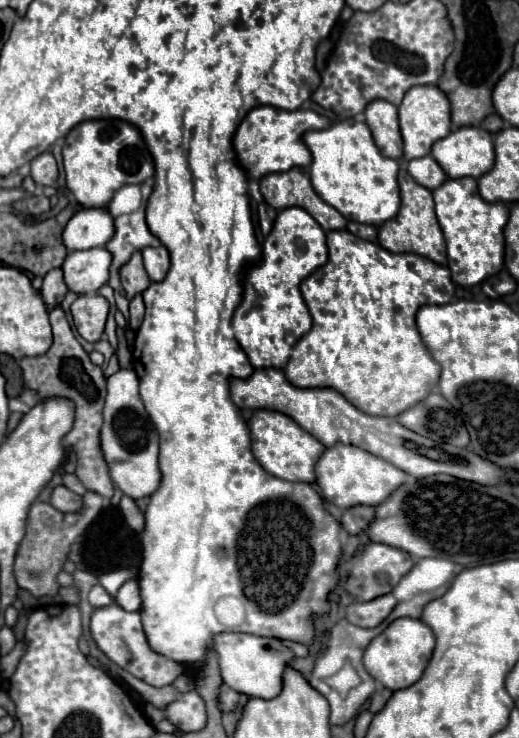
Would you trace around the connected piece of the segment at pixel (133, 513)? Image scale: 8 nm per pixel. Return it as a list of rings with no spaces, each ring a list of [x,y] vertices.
[[[123,496],[121,502],[119,502],[119,508],[121,508],[123,516],[125,516],[125,522],[127,522],[135,532],[141,532],[145,520],[143,520],[143,512],[137,508],[137,504],[133,502],[133,498]]]

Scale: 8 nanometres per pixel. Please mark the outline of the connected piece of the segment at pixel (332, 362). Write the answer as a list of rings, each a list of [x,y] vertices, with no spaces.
[[[347,230],[327,232],[327,246],[327,264],[301,284],[301,294],[313,316],[313,328],[295,344],[289,364],[285,366],[285,376],[299,388],[333,388],[371,416],[399,416],[425,400],[439,382],[441,368],[419,336],[415,314],[425,304],[453,302],[455,284],[451,272],[417,254],[393,254]]]

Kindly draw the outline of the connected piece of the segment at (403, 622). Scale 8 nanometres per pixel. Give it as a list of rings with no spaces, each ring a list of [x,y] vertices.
[[[397,618],[367,646],[363,664],[365,664],[365,670],[375,680],[379,680],[385,688],[401,690],[401,688],[415,684],[421,678],[421,674],[427,668],[427,662],[433,654],[433,648],[435,648],[435,634],[423,620]]]

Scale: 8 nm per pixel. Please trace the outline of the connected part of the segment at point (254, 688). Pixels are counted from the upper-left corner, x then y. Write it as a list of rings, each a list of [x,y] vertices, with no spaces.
[[[223,632],[215,636],[215,652],[219,654],[219,668],[223,684],[233,688],[239,694],[247,694],[251,698],[271,700],[283,688],[283,672],[295,660],[291,648],[287,648],[277,638],[261,638],[253,634],[233,634]]]

